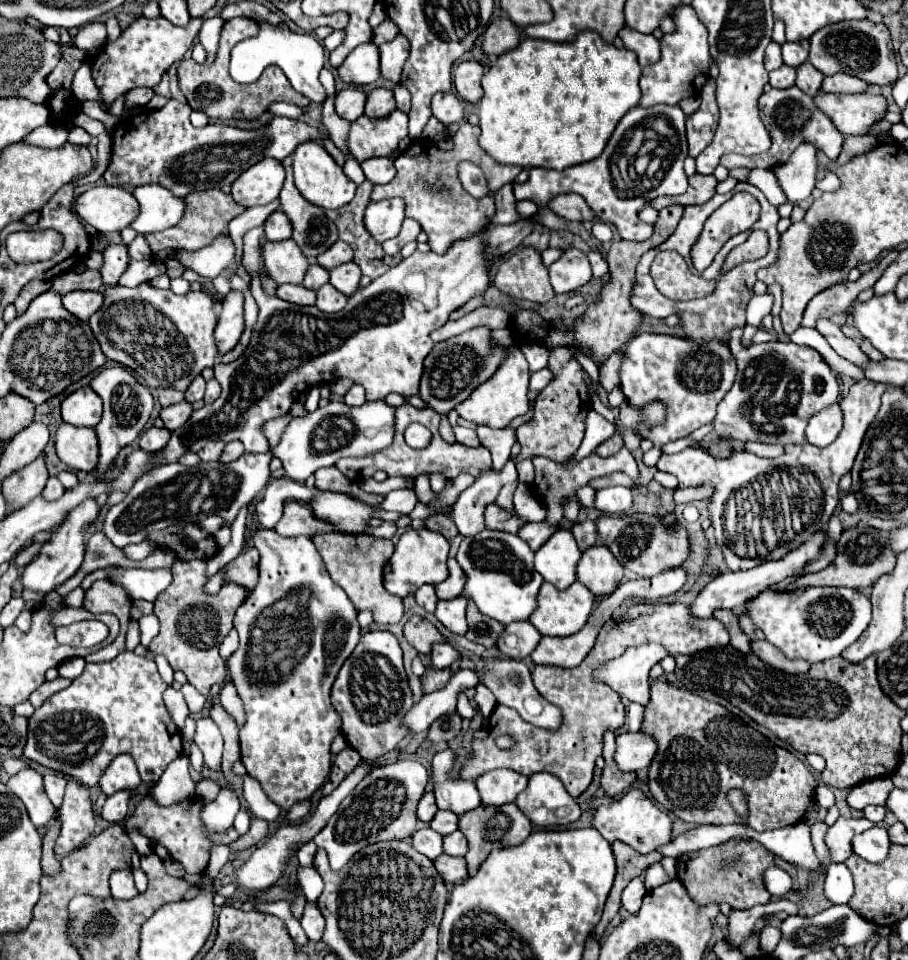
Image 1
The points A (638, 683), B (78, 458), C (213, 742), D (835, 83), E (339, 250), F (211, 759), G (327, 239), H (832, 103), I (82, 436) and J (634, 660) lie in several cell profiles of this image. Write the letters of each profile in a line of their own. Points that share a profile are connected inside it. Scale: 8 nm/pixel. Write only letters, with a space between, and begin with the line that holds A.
A J
B I
C F
D
E
G
H

